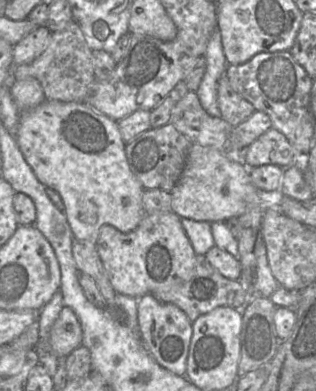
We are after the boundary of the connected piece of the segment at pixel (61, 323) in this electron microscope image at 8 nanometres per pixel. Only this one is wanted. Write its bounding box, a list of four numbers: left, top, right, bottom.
[48,306,82,357]

